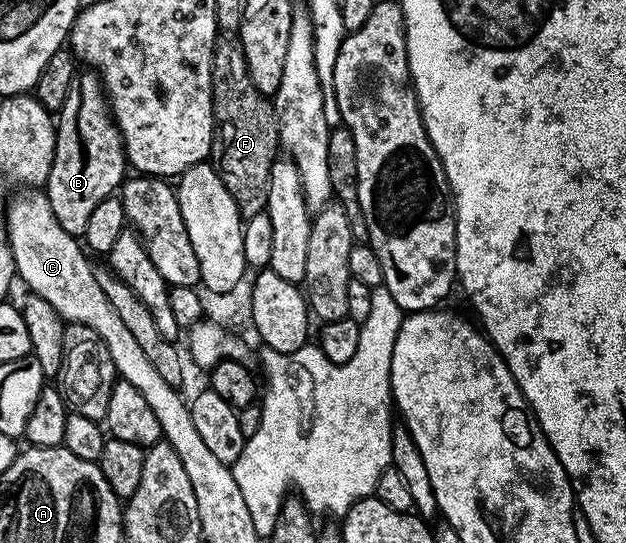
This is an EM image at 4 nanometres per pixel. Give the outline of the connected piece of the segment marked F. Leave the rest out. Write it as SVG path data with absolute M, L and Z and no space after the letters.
M220 32L213 50L212 115L214 117L214 148L220 152L218 171L230 198L238 206L244 220L265 211L270 190L270 170L278 158L280 147L280 119L269 97L262 95L258 86L250 82L246 58L240 48L236 32Z

